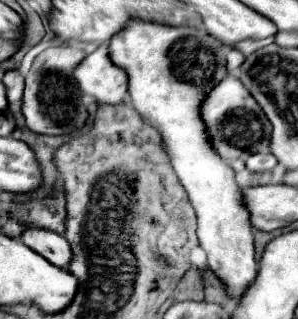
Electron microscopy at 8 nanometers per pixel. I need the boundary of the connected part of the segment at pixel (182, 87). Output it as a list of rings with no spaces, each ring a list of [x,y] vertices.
[[[131,16],[123,24],[123,28],[111,36],[107,46],[109,46],[111,62],[115,66],[119,66],[121,70],[125,70],[125,74],[127,74],[127,84],[129,84],[127,92],[129,92],[129,98],[131,98],[135,110],[141,114],[141,118],[145,118],[145,122],[149,122],[153,128],[159,130],[161,140],[169,152],[173,170],[189,194],[189,200],[191,200],[191,204],[197,212],[197,220],[199,220],[199,230],[197,230],[199,244],[207,254],[209,268],[215,272],[215,276],[225,286],[225,292],[231,298],[231,302],[237,302],[243,296],[245,288],[249,288],[249,284],[253,284],[253,280],[257,276],[257,268],[259,268],[259,264],[255,260],[255,248],[253,248],[253,230],[249,226],[249,212],[241,204],[241,190],[235,182],[235,174],[217,156],[217,152],[209,144],[205,124],[199,116],[199,108],[201,108],[205,94],[215,84],[219,84],[223,80],[223,76],[227,74],[225,56],[227,56],[229,48],[225,44],[221,44],[219,40],[213,40],[213,36],[209,36],[201,28],[169,26],[169,24],[151,22],[151,20],[141,20],[137,16]]]

